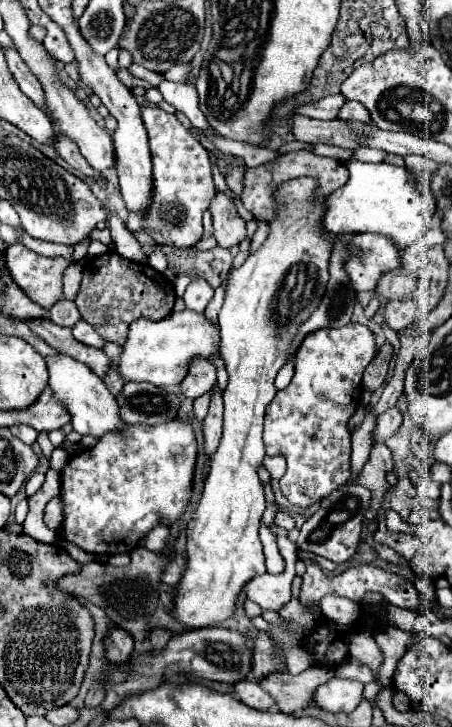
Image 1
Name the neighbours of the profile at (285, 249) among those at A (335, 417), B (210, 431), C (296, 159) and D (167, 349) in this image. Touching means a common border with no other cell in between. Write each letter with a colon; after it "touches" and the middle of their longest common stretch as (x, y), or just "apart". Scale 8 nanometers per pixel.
A: touches (263, 423)
B: touches (221, 435)
C: touches (289, 180)
D: touches (219, 340)

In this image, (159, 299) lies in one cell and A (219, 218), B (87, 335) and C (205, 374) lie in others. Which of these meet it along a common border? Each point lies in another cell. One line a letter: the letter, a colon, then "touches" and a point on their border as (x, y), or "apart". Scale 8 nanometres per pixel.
A: apart
B: touches (95, 329)
C: apart

